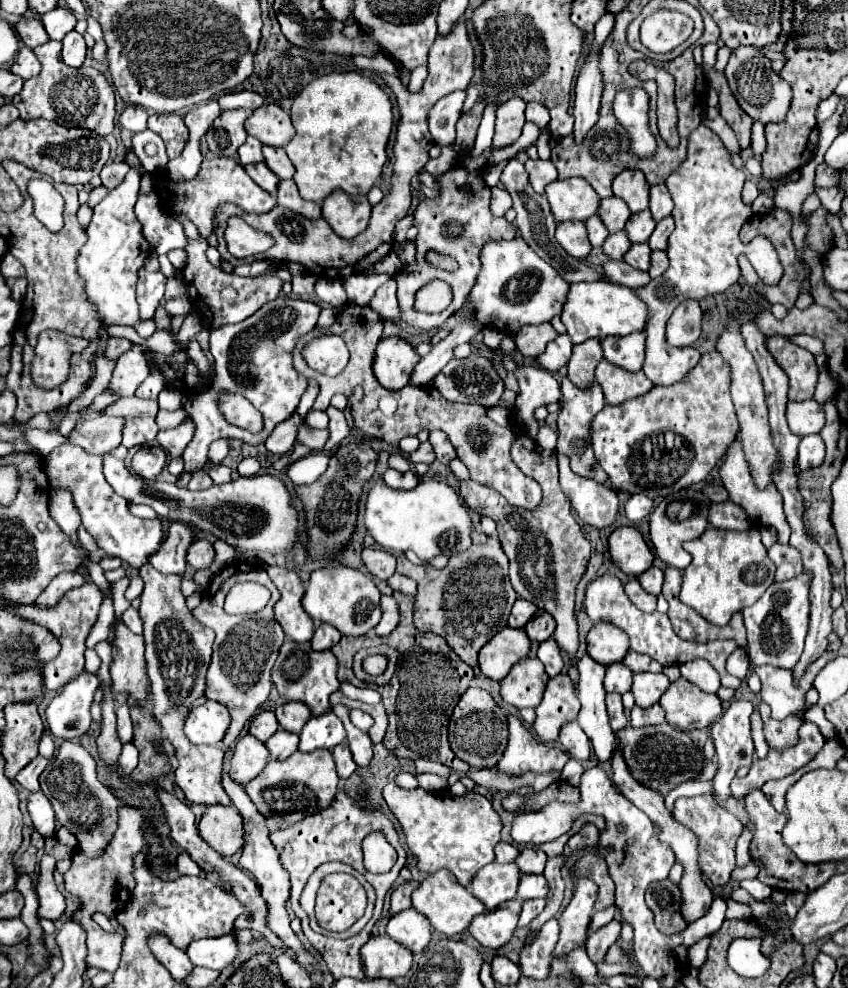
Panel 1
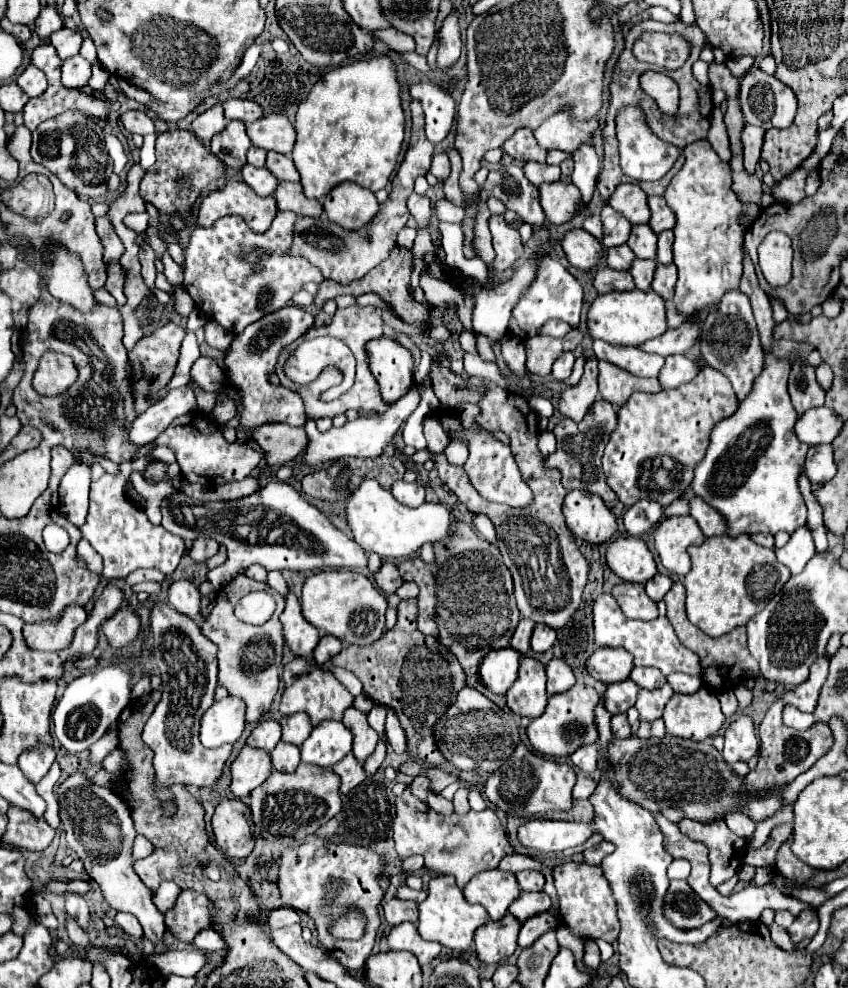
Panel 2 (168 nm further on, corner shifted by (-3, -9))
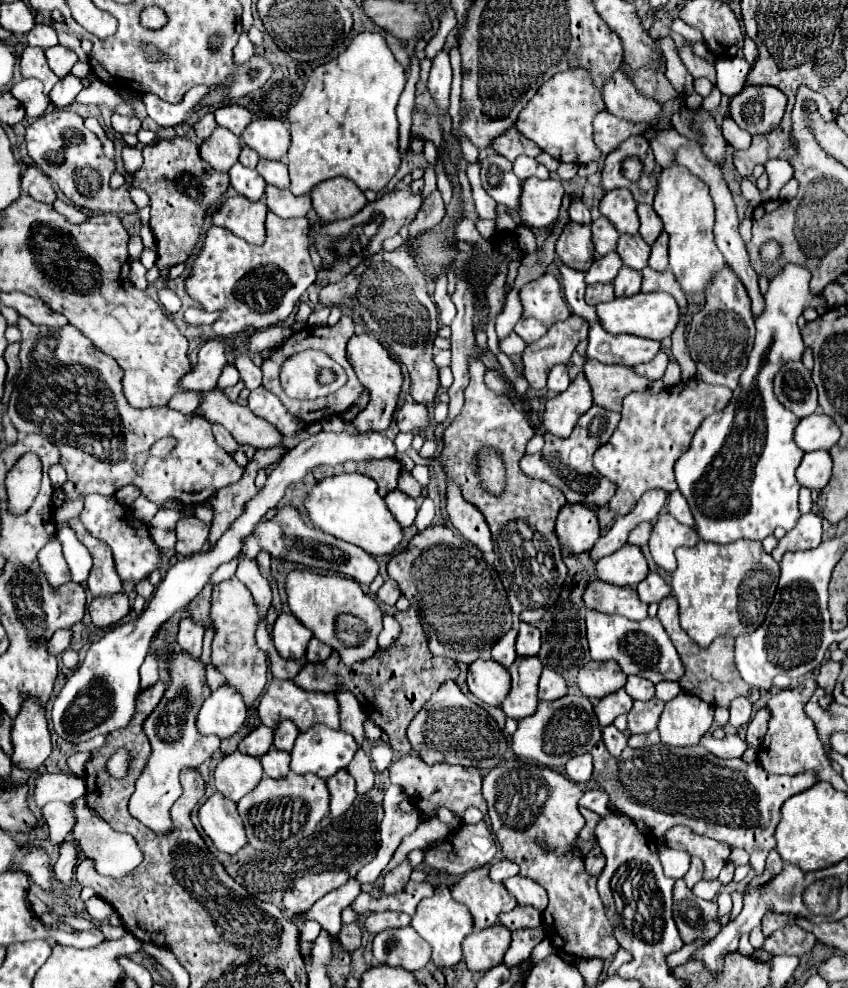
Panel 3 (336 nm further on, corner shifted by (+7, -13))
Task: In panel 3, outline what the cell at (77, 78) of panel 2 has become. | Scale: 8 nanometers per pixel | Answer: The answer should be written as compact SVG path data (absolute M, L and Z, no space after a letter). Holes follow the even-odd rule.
M68 74L54 84L54 88L50 90L50 100L56 106L68 106L80 90L82 90L82 80L76 78L74 74Z

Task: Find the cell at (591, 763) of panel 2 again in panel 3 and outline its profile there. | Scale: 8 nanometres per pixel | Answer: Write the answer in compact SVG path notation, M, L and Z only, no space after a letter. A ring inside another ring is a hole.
M580 754L566 762L566 776L572 782L584 784L590 780L590 774L592 774L592 756L590 754Z

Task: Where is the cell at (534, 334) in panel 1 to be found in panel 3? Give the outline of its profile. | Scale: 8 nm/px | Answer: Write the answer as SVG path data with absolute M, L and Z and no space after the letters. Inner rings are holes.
M572 314L568 320L554 324L546 336L528 344L522 354L524 378L536 390L546 386L546 376L556 364L566 364L580 340L588 336L588 322Z

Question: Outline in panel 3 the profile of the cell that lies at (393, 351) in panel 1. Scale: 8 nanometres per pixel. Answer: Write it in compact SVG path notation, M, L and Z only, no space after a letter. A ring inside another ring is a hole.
M368 334L352 336L352 340L348 342L348 360L352 362L362 386L370 392L368 406L362 412L358 412L358 416L352 420L352 424L360 430L376 430L376 432L386 430L392 422L392 414L396 410L400 388L404 382L400 364L396 362L396 358L392 358L392 354L376 338L372 338Z

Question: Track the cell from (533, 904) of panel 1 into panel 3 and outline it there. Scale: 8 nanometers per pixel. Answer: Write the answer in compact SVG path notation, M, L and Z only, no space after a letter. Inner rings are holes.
M538 926L538 928L524 928L524 930L516 930L512 932L512 944L510 948L506 950L506 956L504 956L504 964L508 968L520 964L522 960L530 958L534 946L538 942L542 942L546 938L544 934L544 928Z

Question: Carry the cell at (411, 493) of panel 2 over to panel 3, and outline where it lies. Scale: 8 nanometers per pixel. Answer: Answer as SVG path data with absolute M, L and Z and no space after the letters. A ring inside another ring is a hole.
M394 490L386 496L386 504L388 504L388 510L394 514L394 518L402 524L402 526L412 526L414 522L414 516L416 516L416 500L410 498L408 494L404 494L402 490Z

